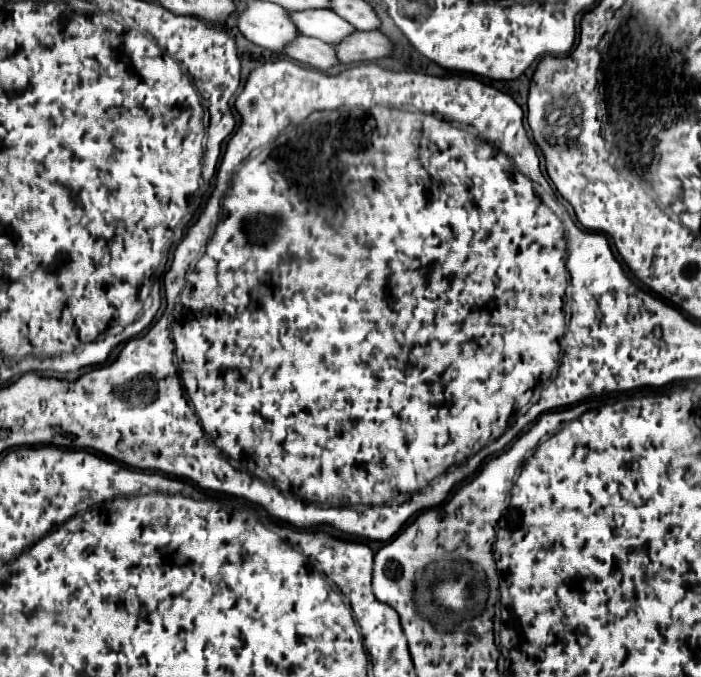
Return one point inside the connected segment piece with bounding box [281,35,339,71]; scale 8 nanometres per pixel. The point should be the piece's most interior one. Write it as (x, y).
(307, 50)

